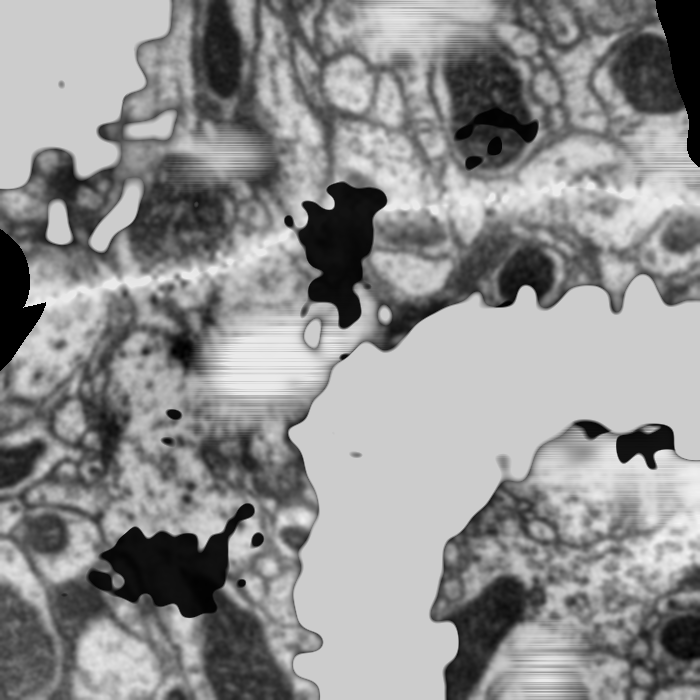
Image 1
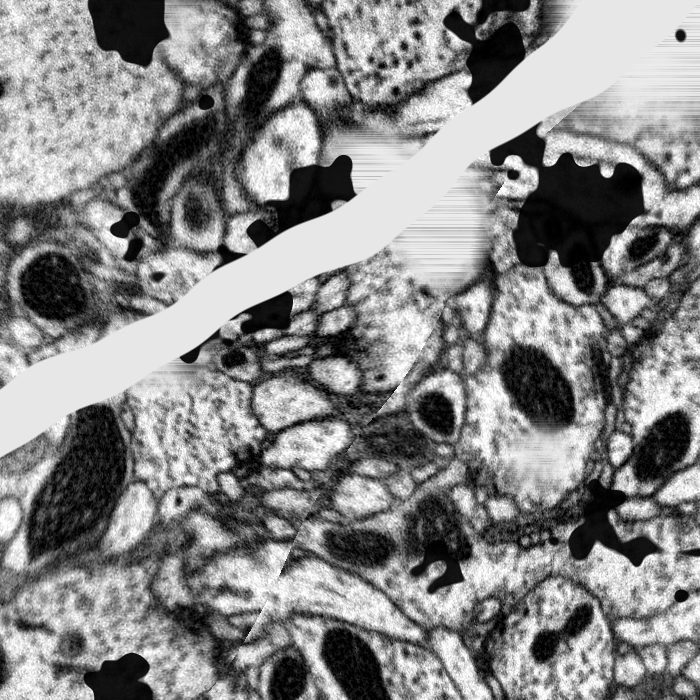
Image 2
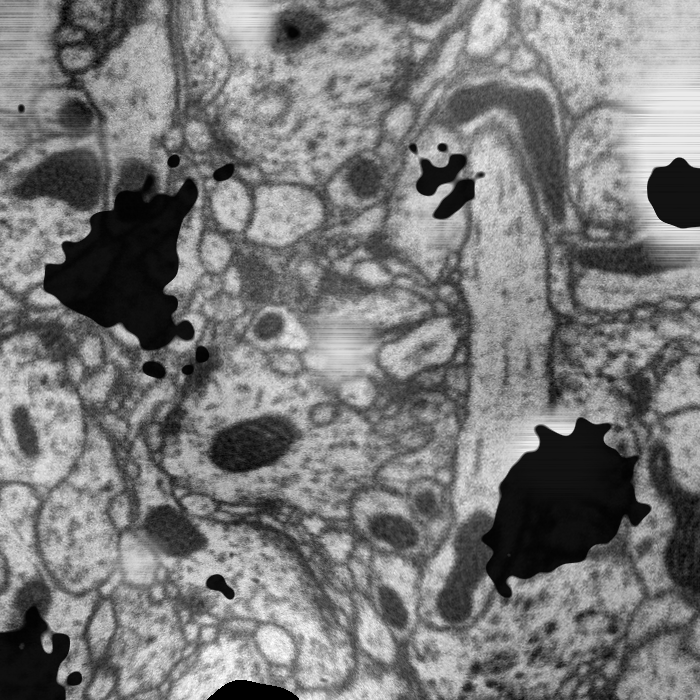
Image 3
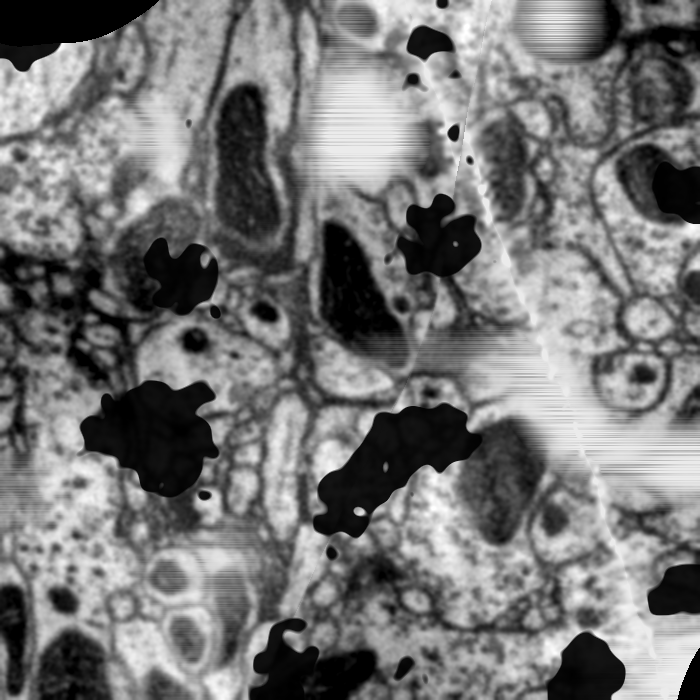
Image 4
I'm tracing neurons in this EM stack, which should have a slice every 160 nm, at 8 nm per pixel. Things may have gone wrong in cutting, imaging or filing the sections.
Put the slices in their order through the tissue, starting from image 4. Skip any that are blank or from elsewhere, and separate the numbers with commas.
4, 1, 3, 2

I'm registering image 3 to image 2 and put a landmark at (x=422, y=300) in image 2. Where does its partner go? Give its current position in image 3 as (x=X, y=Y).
(x=353, y=322)

